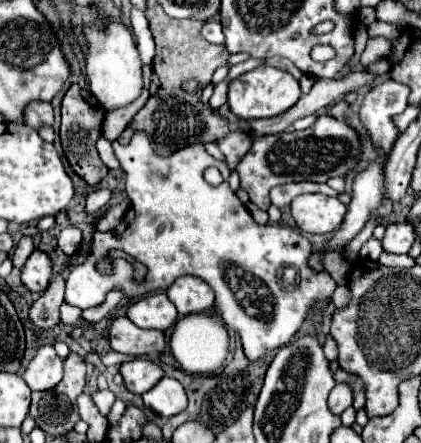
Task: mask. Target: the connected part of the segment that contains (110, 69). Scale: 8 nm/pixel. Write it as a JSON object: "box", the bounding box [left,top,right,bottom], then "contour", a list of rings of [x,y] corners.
{"box":[85,22,141,110],"contour":[[[109,22],[101,32],[95,24],[85,28],[85,36],[89,40],[89,56],[87,56],[87,78],[93,96],[105,106],[105,110],[113,110],[117,106],[125,106],[139,96],[141,80],[141,60],[133,40],[133,34],[127,30],[123,22]]]}

